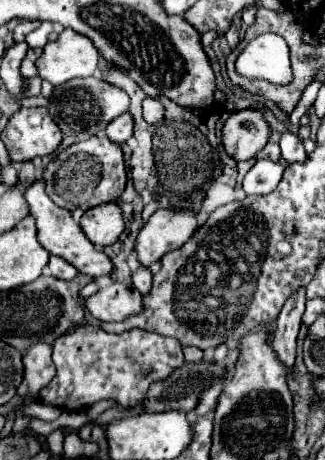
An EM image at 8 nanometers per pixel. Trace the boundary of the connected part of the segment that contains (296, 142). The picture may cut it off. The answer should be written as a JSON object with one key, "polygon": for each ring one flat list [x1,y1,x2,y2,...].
{"polygon":[[292,132,280,134,280,150,282,150,282,158,286,162,306,162,308,154,302,146,302,140]]}

